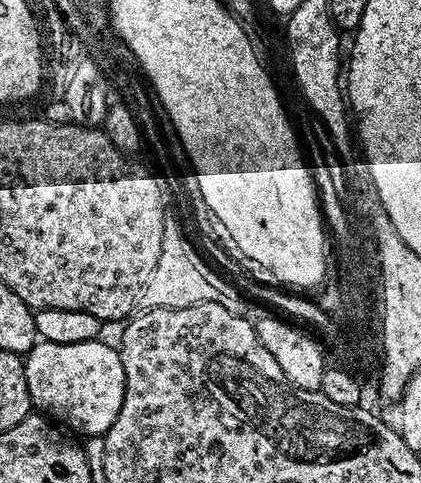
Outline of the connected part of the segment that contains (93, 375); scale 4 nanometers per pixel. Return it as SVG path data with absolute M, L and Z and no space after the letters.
M105 340L75 342L61 345L57 342L38 341L25 356L26 379L30 388L32 404L41 412L51 413L55 420L68 423L86 437L102 437L117 420L125 395L125 371L119 350L104 343Z

